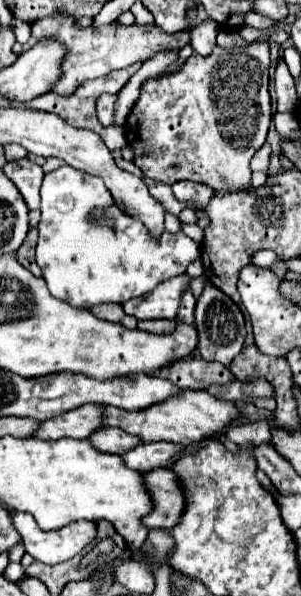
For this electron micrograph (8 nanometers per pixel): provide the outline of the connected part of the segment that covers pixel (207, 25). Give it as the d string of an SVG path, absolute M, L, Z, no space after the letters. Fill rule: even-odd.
M207 17L203 23L199 23L197 27L191 29L191 45L195 49L195 53L199 55L209 55L211 47L215 45L215 37L217 37L219 25Z

